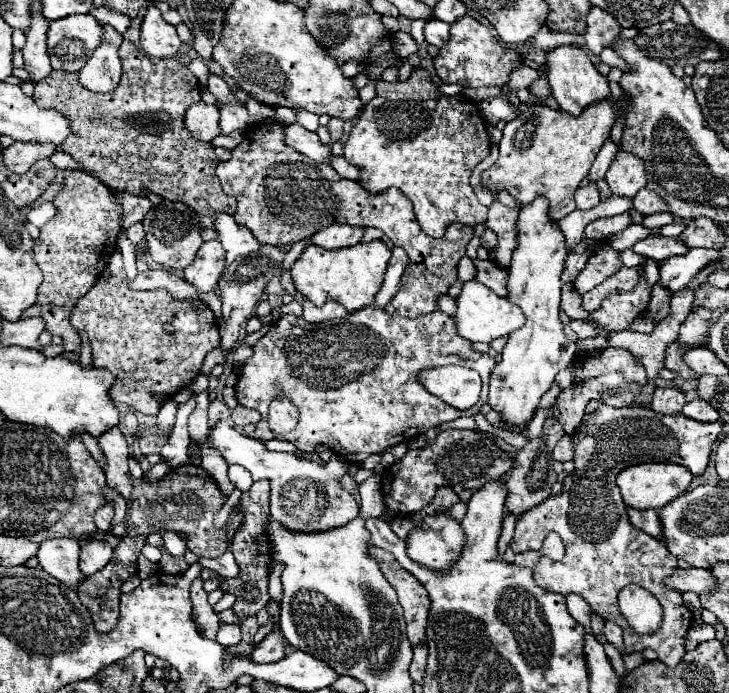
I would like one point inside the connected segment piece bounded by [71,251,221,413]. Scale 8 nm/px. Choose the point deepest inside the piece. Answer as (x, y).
(125, 328)

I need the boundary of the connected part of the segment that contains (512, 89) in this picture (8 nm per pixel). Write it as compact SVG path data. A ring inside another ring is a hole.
M521 65L519 69L515 69L515 71L511 73L511 79L509 79L509 83L507 83L509 93L517 93L519 89L531 89L533 81L537 81L537 79L539 79L539 71L531 69L531 67L527 67L527 65Z

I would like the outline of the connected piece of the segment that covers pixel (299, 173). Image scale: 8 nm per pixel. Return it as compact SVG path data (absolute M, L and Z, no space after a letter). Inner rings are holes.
M269 123L269 125L255 125L245 131L245 139L231 151L231 159L225 163L217 165L217 177L221 181L221 187L227 195L233 195L237 199L237 213L233 215L239 225L249 227L253 235L263 243L263 245L293 245L297 241L311 241L319 229L325 229L333 223L347 223L347 225L359 225L359 227L379 227L397 247L403 247L409 265L403 273L401 279L401 289L393 297L391 305L401 317L415 319L419 315L431 313L437 309L437 297L447 293L447 289L457 281L457 263L465 255L465 247L473 237L473 229L467 225L451 223L443 235L443 239L431 239L427 237L413 213L411 201L399 189L387 189L383 193L367 193L359 185L359 181L349 181L343 179L331 165L315 163L309 157L301 155L299 151L291 149L285 141L285 125L281 123Z

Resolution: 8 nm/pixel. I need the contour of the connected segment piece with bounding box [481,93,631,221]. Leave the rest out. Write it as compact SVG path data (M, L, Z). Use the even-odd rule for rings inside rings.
M625 93L619 101L613 97L597 101L595 105L583 109L579 117L547 105L531 107L527 113L517 115L505 125L503 139L499 143L501 155L493 167L481 173L481 183L493 193L507 189L521 205L531 203L535 195L545 195L551 203L551 217L555 221L563 219L575 209L573 193L587 177L603 143L609 139L611 127L621 113L627 113L629 107L631 101Z

